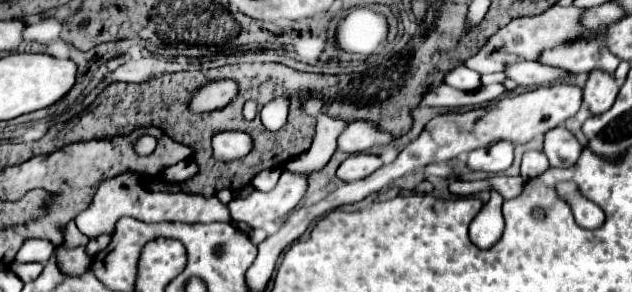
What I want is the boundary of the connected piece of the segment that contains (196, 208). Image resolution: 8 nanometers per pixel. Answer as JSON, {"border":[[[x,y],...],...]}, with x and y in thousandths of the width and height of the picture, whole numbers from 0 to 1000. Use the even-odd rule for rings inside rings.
{"border":[[[198,589],[182,610],[169,610],[153,637],[144,699],[122,740],[122,781],[141,808],[153,815],[160,801],[179,801],[182,767],[195,740],[220,747],[223,760],[293,760],[293,767],[331,767],[331,760],[366,760],[366,733],[343,671],[318,671],[296,658],[239,658],[226,623],[223,596]]]}

